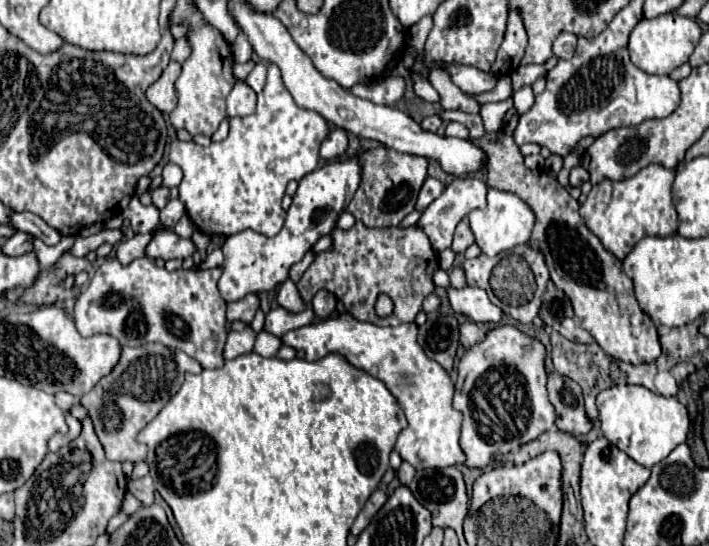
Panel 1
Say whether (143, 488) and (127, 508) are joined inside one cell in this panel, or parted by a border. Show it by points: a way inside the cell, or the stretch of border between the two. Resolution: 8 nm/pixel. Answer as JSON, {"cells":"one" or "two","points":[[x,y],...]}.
{"cells":"two","points":[[128,491],[131,494],[133,494],[135,498],[138,498],[142,502],[143,506]]}

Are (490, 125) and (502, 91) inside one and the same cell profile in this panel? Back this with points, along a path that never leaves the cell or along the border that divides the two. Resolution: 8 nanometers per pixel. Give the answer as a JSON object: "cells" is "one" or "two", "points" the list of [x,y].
{"cells":"two","points":[[481,105],[488,103],[506,102],[507,100],[512,99]]}

